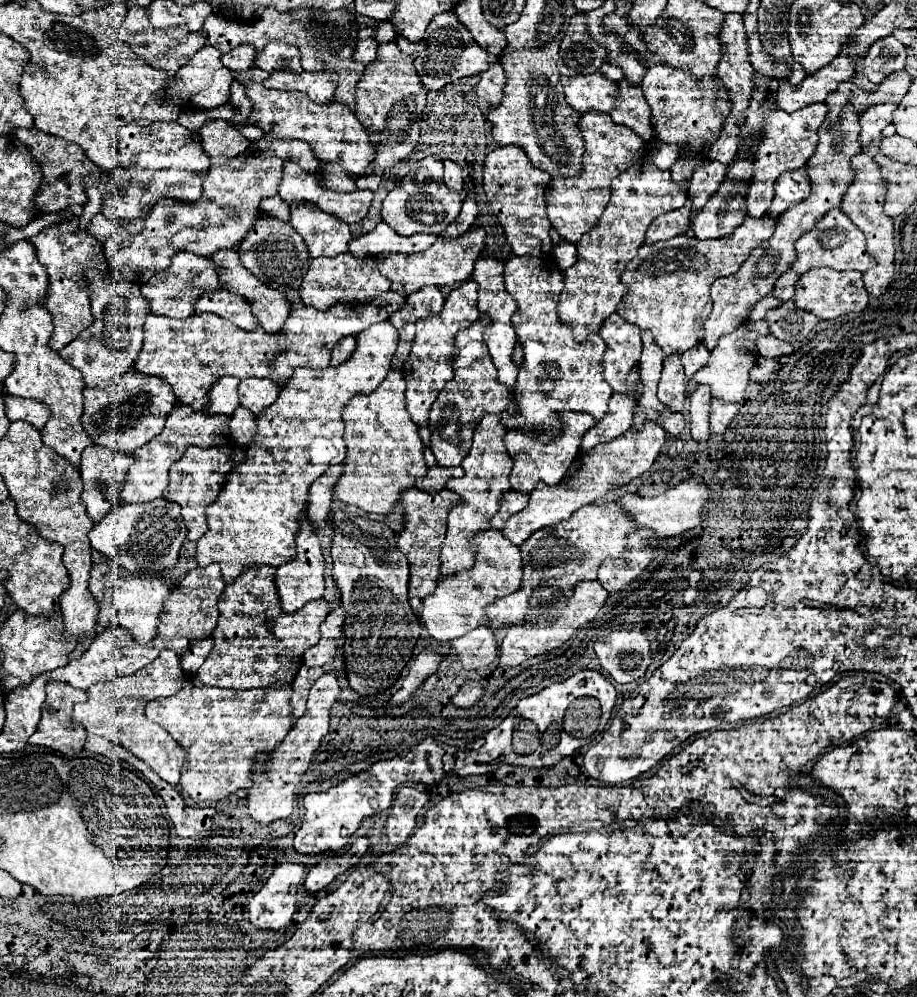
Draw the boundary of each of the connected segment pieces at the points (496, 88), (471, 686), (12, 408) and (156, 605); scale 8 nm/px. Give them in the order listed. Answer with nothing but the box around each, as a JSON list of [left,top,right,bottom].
[[477,59,505,113],[451,679,483,707],[5,397,51,429],[112,579,175,643]]

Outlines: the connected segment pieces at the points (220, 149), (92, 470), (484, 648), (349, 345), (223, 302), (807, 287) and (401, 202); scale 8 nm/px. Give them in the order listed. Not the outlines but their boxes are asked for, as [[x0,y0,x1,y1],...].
[[199,119,249,155],[81,445,135,521],[451,627,497,669],[331,337,355,365],[195,289,259,329],[795,269,869,319],[381,156,465,237]]

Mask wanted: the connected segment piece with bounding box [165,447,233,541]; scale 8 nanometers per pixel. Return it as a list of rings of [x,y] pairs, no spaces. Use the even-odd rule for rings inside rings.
[[[187,447],[183,459],[179,459],[175,465],[171,465],[169,471],[169,489],[167,499],[181,505],[183,519],[187,521],[187,537],[191,541],[201,539],[207,533],[207,507],[217,499],[227,473],[233,469],[233,463],[229,459],[233,447],[211,447],[211,449],[199,449],[199,447]]]

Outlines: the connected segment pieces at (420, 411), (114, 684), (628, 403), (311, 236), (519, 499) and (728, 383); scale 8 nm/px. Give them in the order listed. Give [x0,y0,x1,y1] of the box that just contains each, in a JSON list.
[[401,281,479,425],[73,651,187,785],[581,367,639,449],[289,203,351,257],[491,491,527,530],[693,321,769,403]]

